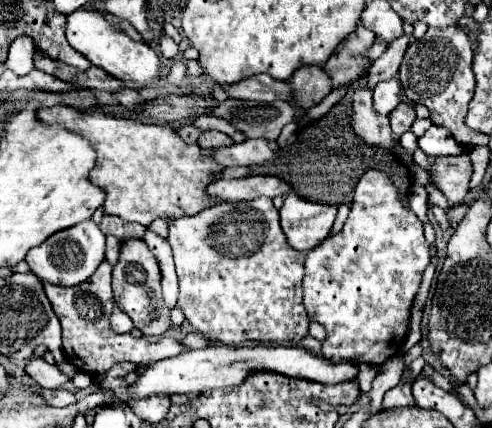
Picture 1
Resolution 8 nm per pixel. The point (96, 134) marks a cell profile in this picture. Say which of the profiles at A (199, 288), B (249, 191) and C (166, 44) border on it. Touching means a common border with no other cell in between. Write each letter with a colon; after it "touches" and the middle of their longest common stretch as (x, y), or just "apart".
A: touches (196, 212)
B: touches (207, 191)
C: apart

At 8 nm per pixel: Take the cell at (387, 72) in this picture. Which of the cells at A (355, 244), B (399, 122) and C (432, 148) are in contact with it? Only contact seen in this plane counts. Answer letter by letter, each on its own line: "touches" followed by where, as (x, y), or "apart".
A: apart
B: apart
C: apart

